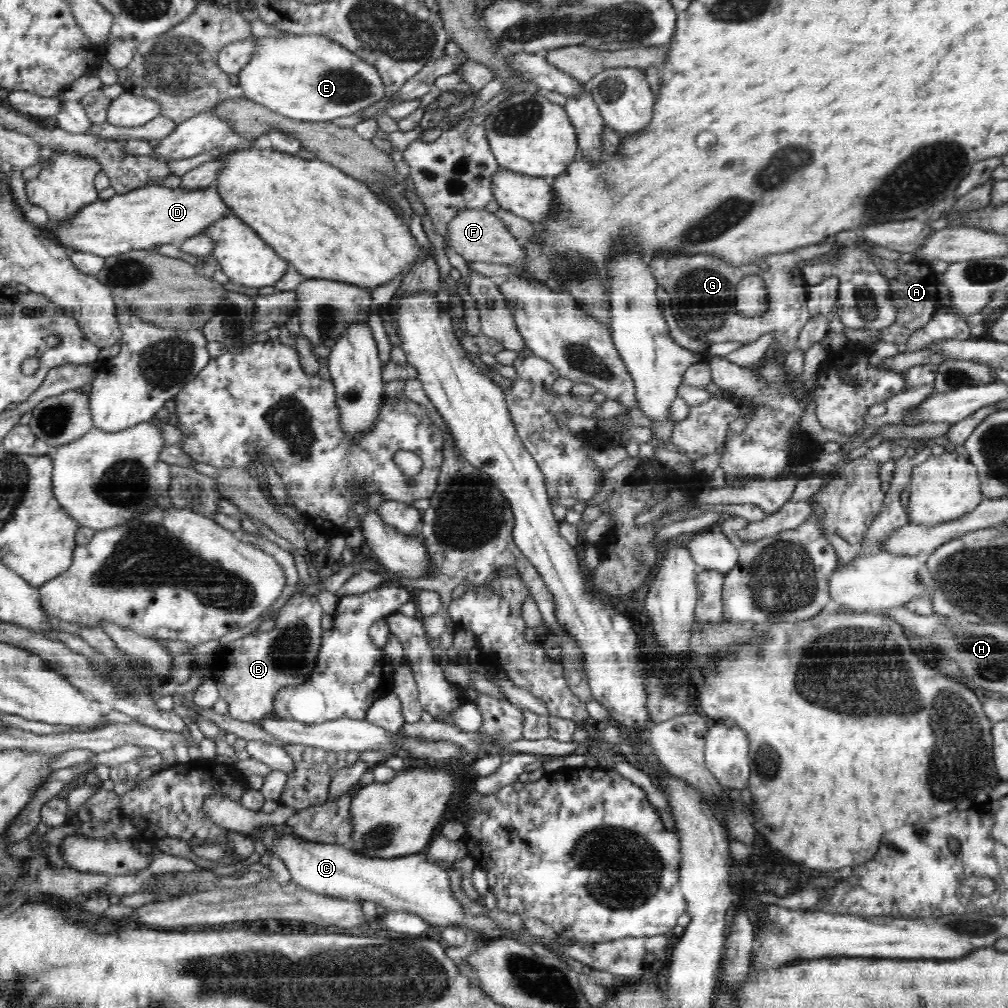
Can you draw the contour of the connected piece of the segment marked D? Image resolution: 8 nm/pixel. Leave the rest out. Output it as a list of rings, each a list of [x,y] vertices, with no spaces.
[[[146,185],[126,194],[115,194],[109,199],[98,199],[92,204],[80,208],[71,217],[64,217],[64,224],[56,226],[52,236],[60,242],[61,246],[70,246],[74,250],[91,252],[98,256],[108,258],[110,255],[124,254],[135,250],[144,249],[152,251],[154,248],[165,244],[174,244],[192,239],[202,235],[205,228],[213,221],[220,220],[221,217],[231,214],[228,206],[225,206],[224,199],[217,194],[216,186],[201,189],[170,189],[160,185]]]

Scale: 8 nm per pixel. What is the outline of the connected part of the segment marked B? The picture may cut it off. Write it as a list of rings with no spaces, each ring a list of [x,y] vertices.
[[[296,590],[285,605],[273,618],[275,626],[270,631],[254,631],[220,647],[213,655],[210,678],[216,683],[220,697],[228,703],[228,716],[232,720],[248,723],[259,723],[273,714],[273,697],[278,690],[286,686],[305,685],[309,673],[312,672],[317,653],[320,652],[321,636],[324,632],[320,627],[320,619],[324,616],[322,606],[315,595],[304,594],[304,590]]]

